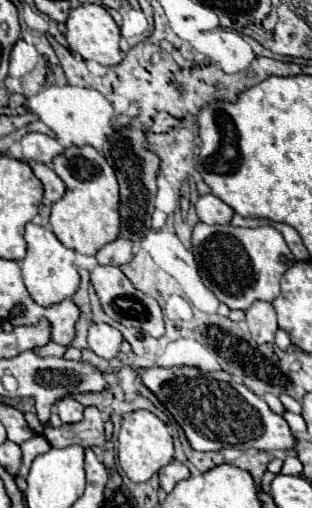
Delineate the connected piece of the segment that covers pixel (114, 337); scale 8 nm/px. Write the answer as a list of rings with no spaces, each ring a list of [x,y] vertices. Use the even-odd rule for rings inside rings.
[[[92,324],[90,332],[88,332],[88,346],[94,354],[98,354],[100,358],[114,358],[120,352],[120,344],[122,344],[122,332],[108,326],[108,324]]]

